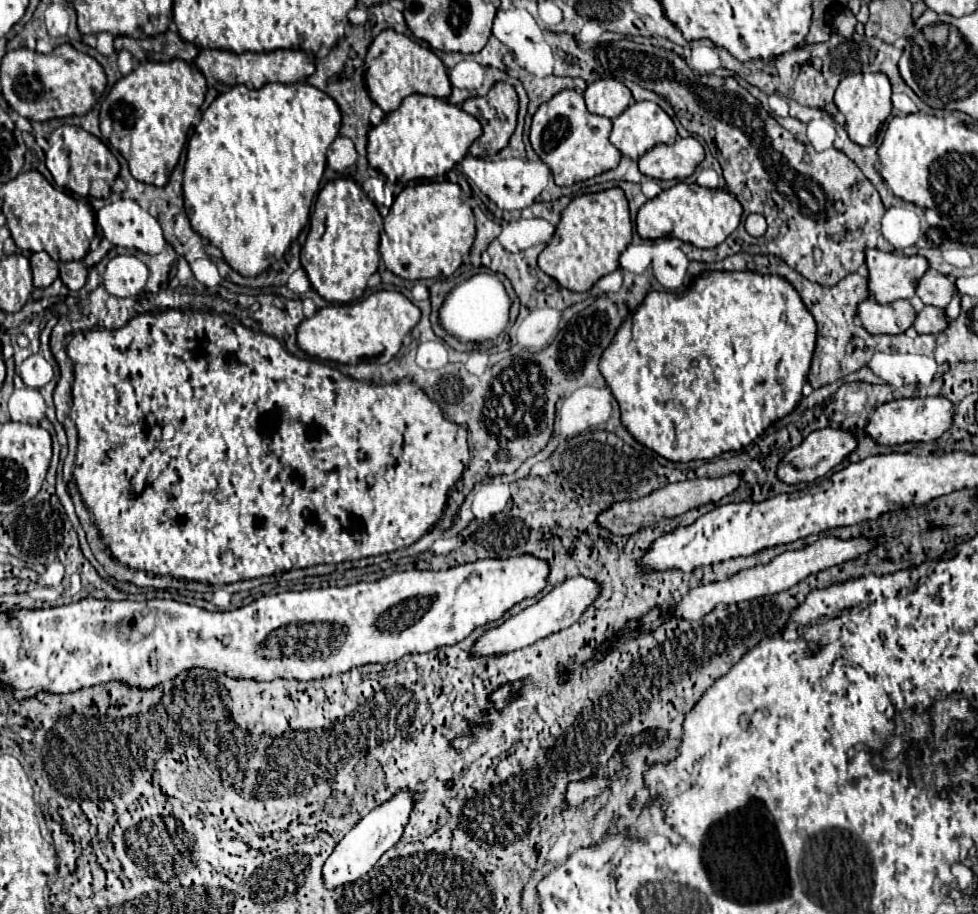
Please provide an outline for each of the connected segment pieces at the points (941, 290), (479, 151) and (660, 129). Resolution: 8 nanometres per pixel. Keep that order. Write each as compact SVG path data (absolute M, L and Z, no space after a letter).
M927 269L925 275L917 283L917 295L921 297L921 301L925 305L935 305L935 307L945 309L953 297L953 293L955 293L955 283L949 277L941 275L933 269Z
M497 81L487 95L483 97L471 97L463 103L463 109L477 117L483 125L483 135L471 145L469 153L475 155L475 157L489 157L489 155L497 155L503 147L507 147L513 131L515 131L515 125L517 125L517 111L519 111L519 97L517 97L517 91L513 85L509 83L503 83L503 81Z
M641 101L641 103L631 103L619 117L613 119L613 131L611 131L611 143L631 159L639 159L645 151L649 151L657 143L673 143L677 139L677 129L673 119L657 105L651 101Z

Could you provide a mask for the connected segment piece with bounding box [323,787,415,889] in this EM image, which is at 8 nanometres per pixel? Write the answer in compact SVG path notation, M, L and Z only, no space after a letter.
M409 787L399 789L391 799L379 803L375 809L371 809L335 847L331 857L323 865L323 879L329 889L341 885L341 883L353 883L359 877L363 877L379 859L383 853L387 853L403 835L405 825L409 823L411 811L413 811L415 799L413 791Z

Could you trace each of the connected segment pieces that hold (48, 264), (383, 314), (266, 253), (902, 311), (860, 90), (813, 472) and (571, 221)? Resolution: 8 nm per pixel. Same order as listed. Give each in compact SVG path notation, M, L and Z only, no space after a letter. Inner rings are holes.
M45 251L31 255L31 271L35 287L49 287L59 277L59 265Z
M377 291L359 303L327 305L323 309L319 309L311 319L305 319L299 325L297 343L299 343L301 351L305 351L311 357L319 357L323 361L357 365L365 359L379 359L383 355L383 363L387 363L397 355L397 351L401 349L403 337L419 323L419 319L421 319L421 311L405 295L401 295L399 291Z
M269 83L253 91L235 85L219 95L203 113L187 145L183 197L193 229L219 247L225 261L243 277L265 271L285 255L289 243L307 225L327 165L327 149L339 135L339 127L341 111L337 103L307 83Z
M865 299L859 303L857 307L857 317L861 319L863 327L871 333L871 335L879 335L879 333L905 333L913 321L915 321L915 309L911 307L909 301L893 301L887 305L877 303L875 299Z
M861 73L861 75L847 75L841 79L835 91L835 105L845 115L849 139L857 145L871 145L877 139L881 125L891 115L891 83L883 73Z
M825 427L819 431L813 431L809 437L803 439L801 445L793 447L779 463L777 467L777 475L781 481L785 483L807 483L807 481L815 481L823 475L829 473L829 469L833 469L835 465L843 463L853 451L857 451L857 437L853 431L843 429L843 427Z
M621 189L575 197L563 211L553 239L539 255L539 267L569 291L589 291L597 279L619 267L619 255L631 243L631 219Z

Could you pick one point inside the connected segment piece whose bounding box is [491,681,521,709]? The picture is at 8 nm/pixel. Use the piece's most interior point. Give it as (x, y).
(501, 695)

